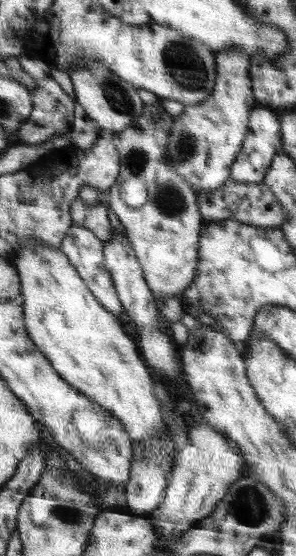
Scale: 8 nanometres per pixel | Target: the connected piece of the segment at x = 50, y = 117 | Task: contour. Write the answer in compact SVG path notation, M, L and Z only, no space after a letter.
M51 78L36 80L37 87L32 94L32 112L25 120L25 123L17 130L17 137L22 143L43 143L55 135L71 134L73 124L73 114L75 100L71 98L62 88Z

